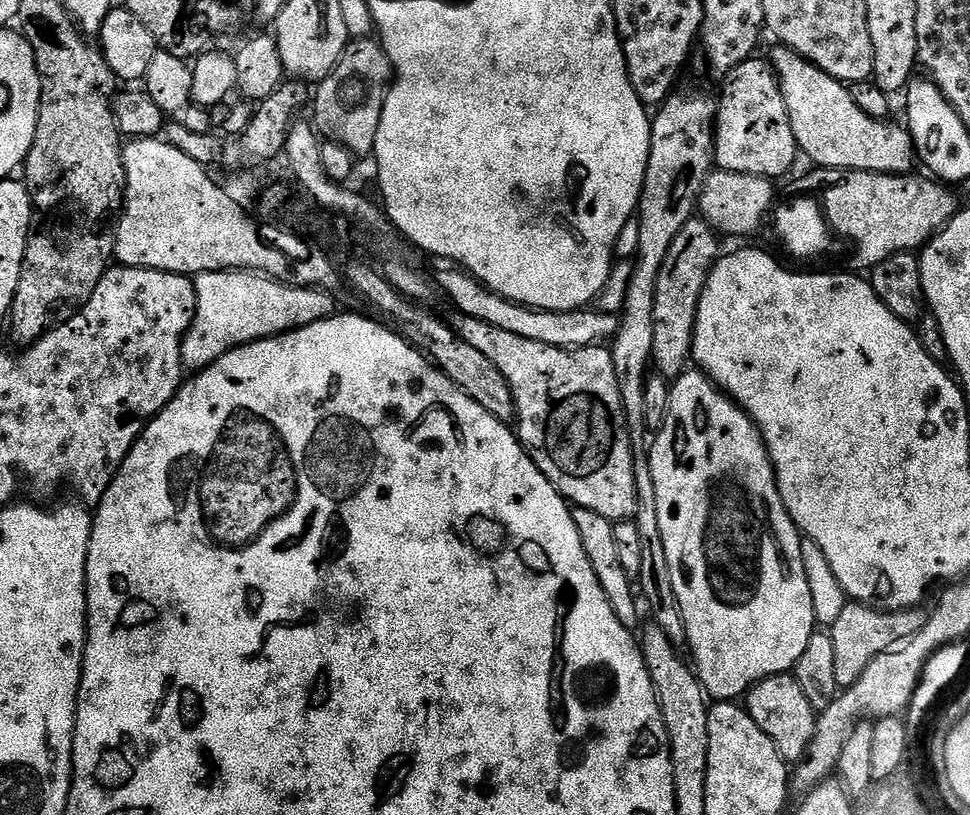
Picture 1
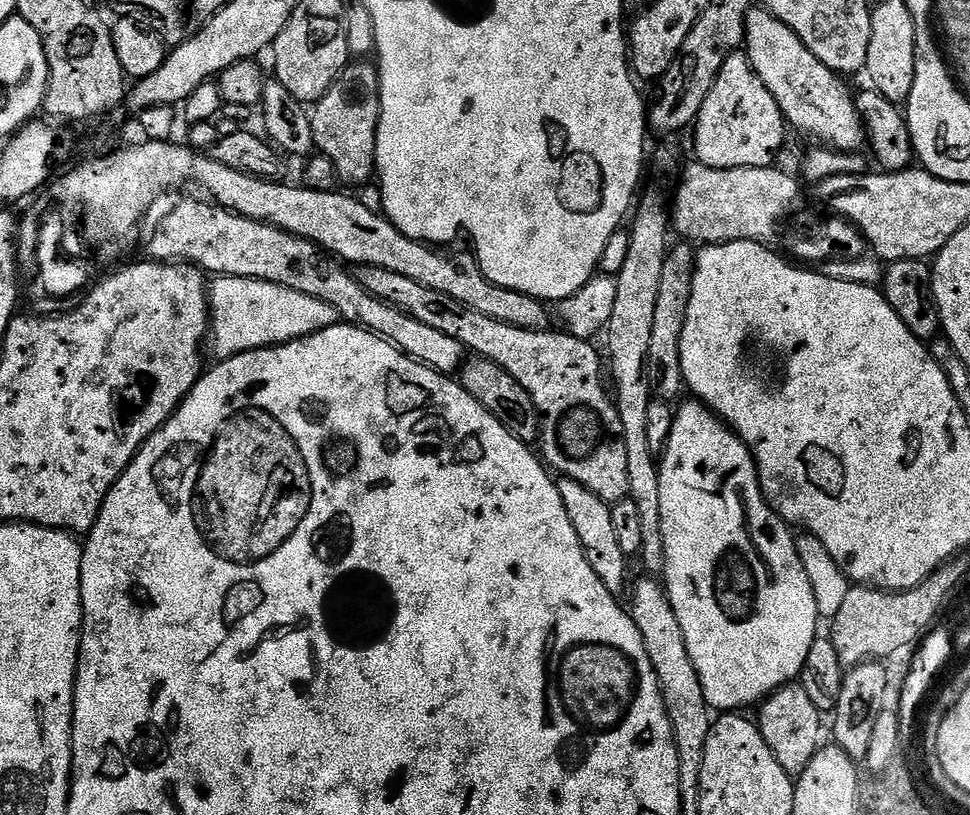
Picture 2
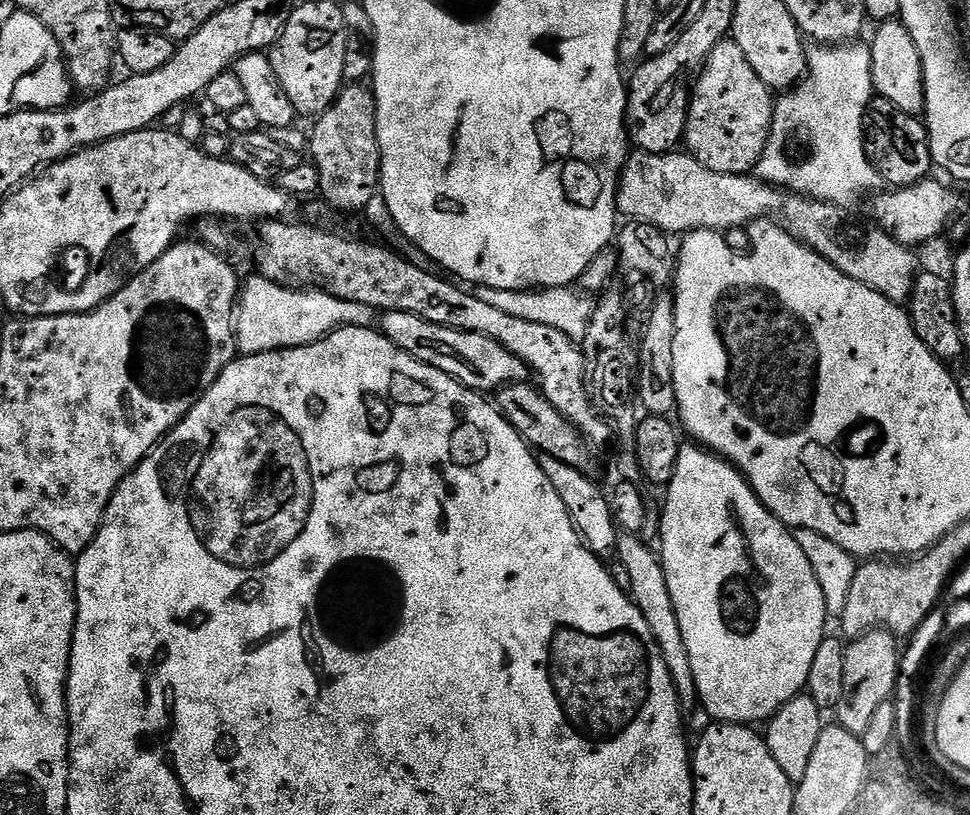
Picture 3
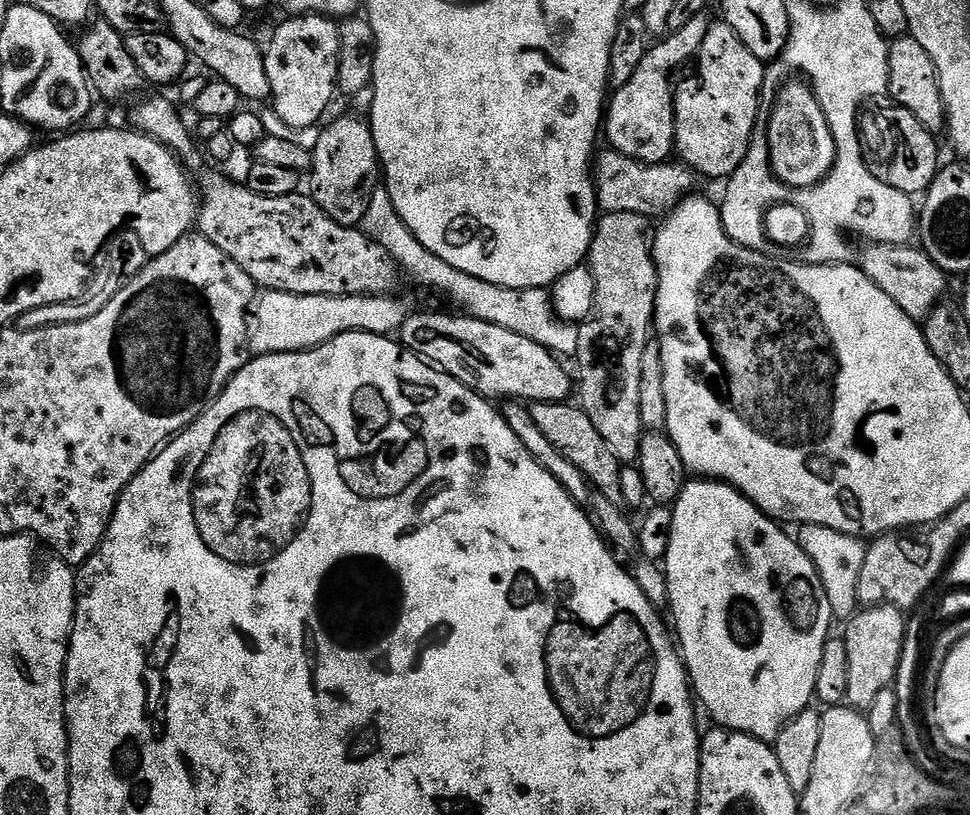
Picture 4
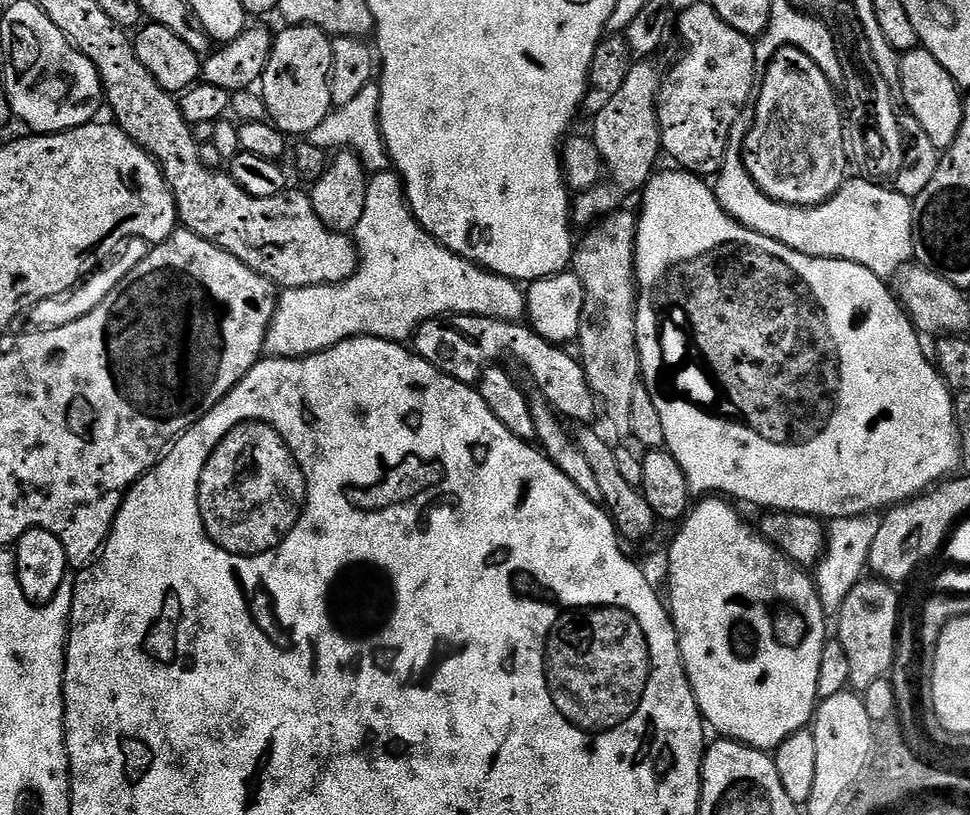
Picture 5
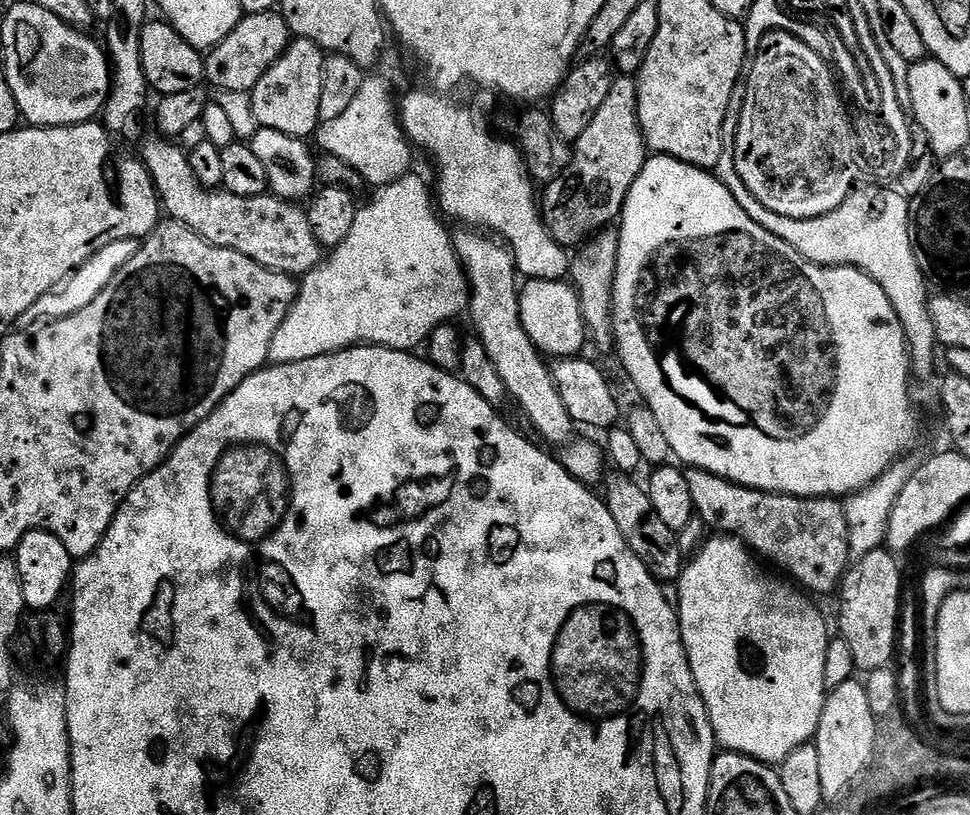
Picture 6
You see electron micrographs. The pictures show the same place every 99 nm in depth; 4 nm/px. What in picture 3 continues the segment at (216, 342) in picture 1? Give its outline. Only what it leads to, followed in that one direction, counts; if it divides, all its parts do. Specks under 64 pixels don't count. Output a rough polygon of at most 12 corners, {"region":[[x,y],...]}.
{"region":[[243,281],[234,313],[243,355],[367,328],[370,306],[319,290]]}

